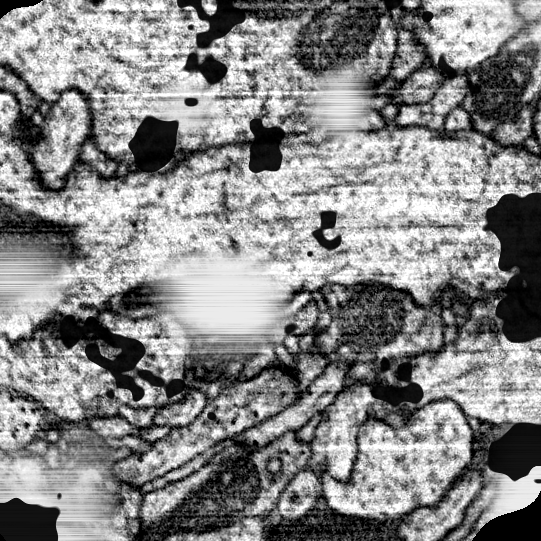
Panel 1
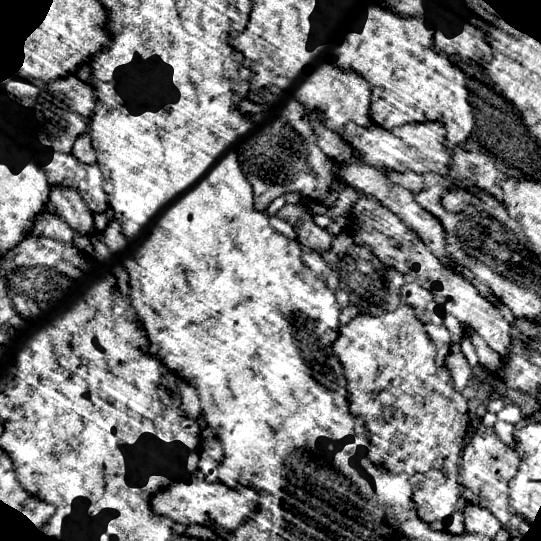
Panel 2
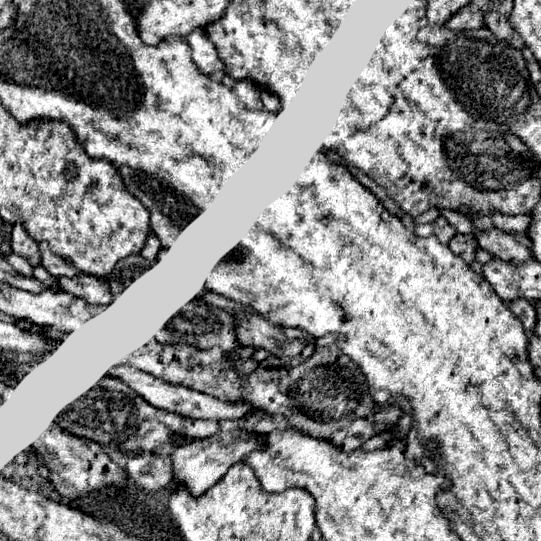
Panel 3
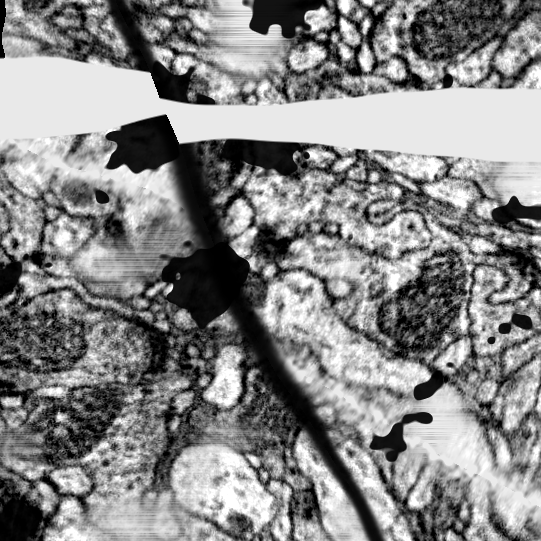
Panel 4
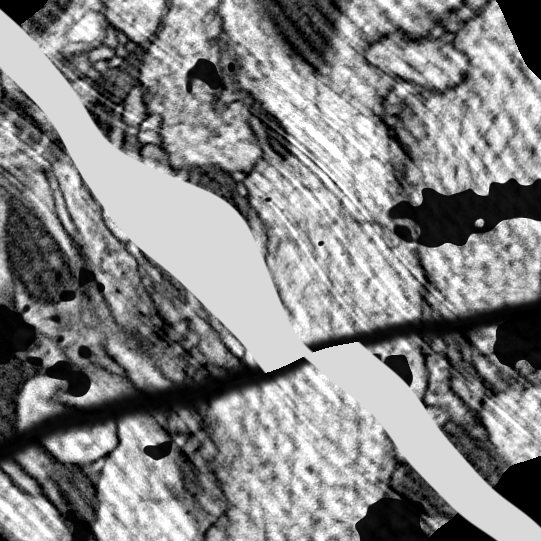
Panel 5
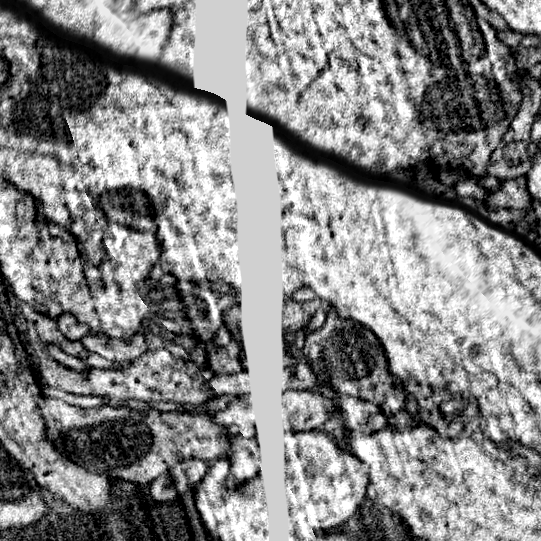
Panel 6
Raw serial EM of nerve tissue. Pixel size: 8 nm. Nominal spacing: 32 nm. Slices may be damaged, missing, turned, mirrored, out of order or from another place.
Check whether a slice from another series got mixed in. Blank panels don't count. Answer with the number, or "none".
4

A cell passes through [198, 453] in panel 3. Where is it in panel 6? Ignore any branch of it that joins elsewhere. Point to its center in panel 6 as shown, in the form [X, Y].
[295, 410]

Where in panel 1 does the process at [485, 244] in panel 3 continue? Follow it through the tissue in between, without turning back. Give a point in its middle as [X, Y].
[420, 86]

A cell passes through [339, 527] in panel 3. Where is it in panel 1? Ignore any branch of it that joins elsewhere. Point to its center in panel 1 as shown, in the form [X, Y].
[507, 366]

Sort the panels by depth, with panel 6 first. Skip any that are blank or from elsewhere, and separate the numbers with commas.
6, 5, 1, 2, 3

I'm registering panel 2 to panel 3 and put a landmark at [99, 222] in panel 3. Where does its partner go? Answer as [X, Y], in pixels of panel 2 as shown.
[381, 359]

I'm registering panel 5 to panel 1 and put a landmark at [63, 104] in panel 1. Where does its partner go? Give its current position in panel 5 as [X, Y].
[451, 56]

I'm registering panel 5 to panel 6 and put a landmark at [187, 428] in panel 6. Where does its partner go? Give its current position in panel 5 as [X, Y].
[88, 325]

